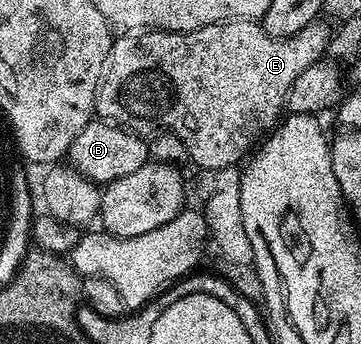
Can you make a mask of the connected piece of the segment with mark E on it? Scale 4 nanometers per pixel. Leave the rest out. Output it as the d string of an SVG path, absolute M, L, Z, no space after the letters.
M230 18L223 22L212 22L198 30L187 30L184 32L179 30L134 30L122 33L120 36L114 37L111 48L107 52L107 60L103 64L101 80L97 84L96 117L114 124L124 123L126 121L124 119L126 106L135 117L142 118L145 122L150 122L153 128L169 130L175 136L179 136L179 140L183 140L183 144L187 144L192 165L202 166L203 169L209 170L208 172L216 172L228 166L237 166L244 163L250 151L278 125L279 119L283 114L285 94L291 88L291 84L295 84L295 79L306 68L311 68L311 64L322 61L326 57L331 33L331 26L328 26L328 24L330 25L325 20L312 22L307 24L307 28L303 28L303 32L295 32L295 36L290 38L272 38L267 36L267 32L261 27L260 21L252 18Z

